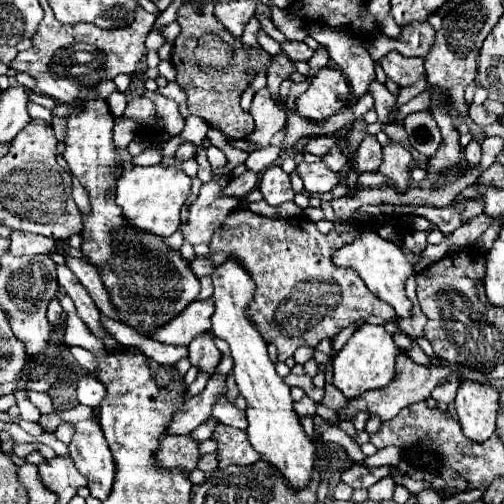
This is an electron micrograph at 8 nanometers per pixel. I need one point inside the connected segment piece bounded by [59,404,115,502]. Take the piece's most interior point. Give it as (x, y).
(91, 455)

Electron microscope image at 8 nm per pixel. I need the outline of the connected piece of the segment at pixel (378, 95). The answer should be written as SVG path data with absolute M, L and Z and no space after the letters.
M373 82L371 88L369 88L369 92L371 92L373 98L375 98L375 112L377 112L377 116L379 116L379 124L383 124L383 126L391 124L389 114L391 114L393 108L395 108L397 96L391 94L391 92L389 92L383 84L379 84L379 82Z

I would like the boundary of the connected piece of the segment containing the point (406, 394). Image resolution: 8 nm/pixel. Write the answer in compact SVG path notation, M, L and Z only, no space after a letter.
M401 354L401 356L397 358L397 376L395 376L395 380L393 380L393 384L389 384L389 388L369 390L369 392L361 394L359 398L349 400L345 408L341 408L339 412L335 412L335 414L337 414L337 420L339 420L339 422L345 422L345 420L353 422L353 418L355 418L359 412L365 412L365 414L369 414L369 418L377 416L379 420L387 422L387 420L395 418L403 408L407 408L407 406L411 406L411 404L415 404L415 402L419 402L419 400L427 400L429 394L431 394L431 390L433 390L437 384L441 384L441 380L443 380L447 374L459 374L459 372L455 372L455 370L451 370L451 368L441 368L441 366L419 366L419 364L411 362L409 356Z

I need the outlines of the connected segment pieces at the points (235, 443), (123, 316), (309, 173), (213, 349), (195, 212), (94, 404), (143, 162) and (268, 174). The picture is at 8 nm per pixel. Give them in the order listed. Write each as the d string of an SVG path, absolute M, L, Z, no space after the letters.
M219 424L217 430L213 432L213 440L217 440L219 448L219 468L239 464L247 466L259 460L257 452L253 452L253 446L247 440L247 434L241 432L239 428L229 428L225 424Z
M85 88L85 96L81 96L81 106L85 106L85 112L73 114L67 118L69 130L65 140L65 152L63 158L69 164L71 174L81 182L81 186L89 192L91 212L83 214L83 256L101 272L101 280L105 284L105 290L109 292L111 304L115 312L119 314L119 320L133 330L137 330L141 336L149 336L153 330L169 324L175 316L179 316L193 300L199 296L199 278L191 272L189 260L181 256L179 250L171 248L165 238L153 236L151 232L143 232L139 228L133 228L121 214L121 208L115 204L115 186L117 186L117 168L121 168L119 152L113 142L113 116L109 112L109 106L105 100L95 100L95 90L89 92Z
M301 162L295 170L303 178L307 192L325 194L325 192L331 192L339 184L339 176L331 172L323 162L315 162L315 164Z
M213 334L199 336L197 340L193 340L189 344L189 362L199 372L205 372L209 376L215 372L217 364L221 362L221 352L217 350L217 346L213 342Z
M215 176L215 180L201 186L197 200L189 206L189 222L181 226L181 232L193 246L201 242L209 244L213 232L221 226L221 220L225 220L225 216L233 212L241 202L237 196L223 194L227 182L227 176Z
M85 374L77 380L77 398L81 404L91 406L91 408L99 408L101 400L105 398L105 386L91 374Z
M154 145L148 146L139 155L133 157L133 163L137 166L155 166L163 160L161 148Z
M269 166L263 174L261 174L261 182L259 182L259 192L263 194L263 200L271 206L279 206L287 200L295 198L295 192L291 188L291 180L289 174L281 170L281 166Z

